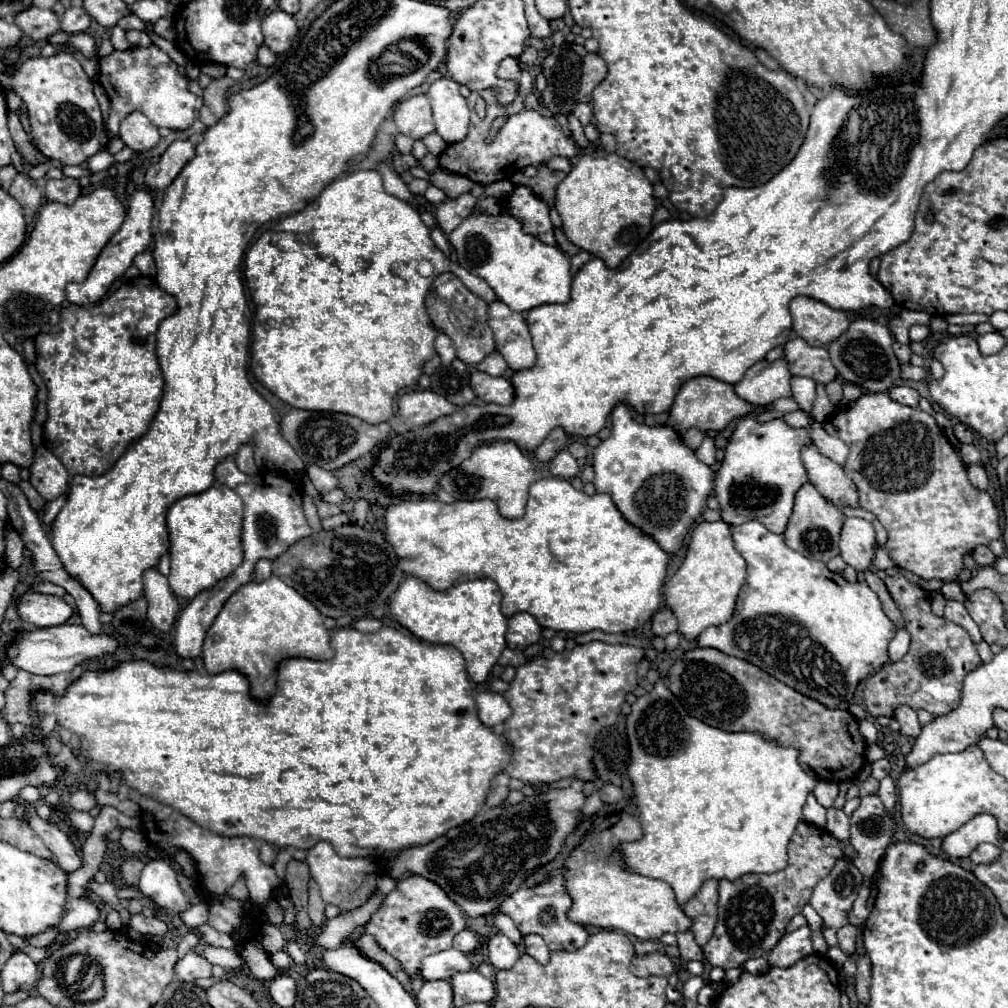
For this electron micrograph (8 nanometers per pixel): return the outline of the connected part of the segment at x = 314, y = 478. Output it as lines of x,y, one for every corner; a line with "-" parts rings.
307,466
305,470
307,478
313,482
313,486
319,490
319,492
329,492
337,486
337,480
331,472
323,470
323,468
317,468
317,466

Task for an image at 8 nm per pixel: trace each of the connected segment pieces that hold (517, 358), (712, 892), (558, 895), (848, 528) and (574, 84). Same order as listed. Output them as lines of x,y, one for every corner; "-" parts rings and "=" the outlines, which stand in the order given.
495,300
489,304
487,324
495,334
497,350
513,370
531,368
535,364
535,350
521,312
515,312
505,302
=
707,880
699,894
683,906
685,916
691,918
691,932
699,946
705,946
717,924
717,882
=
555,870
553,876
535,886
535,888
527,888
527,890
517,890
513,896
505,898
505,902
501,904
501,912
507,914
519,928
519,932
525,934
539,934
545,944
549,946
549,950
555,952
573,952
577,948
581,948
587,940
587,930
575,922
569,922
565,912
571,906
571,898
563,888
563,870
=
847,518
841,530
841,558
855,572
869,570
875,556
875,528
863,518
=
563,44
563,46
555,46
551,50
551,54
545,58
545,62
543,62
543,74
547,78
547,88
543,92
543,100
545,100
547,108
553,114
561,112
561,114
569,116
571,110
579,102
589,102
591,100
593,88
607,74
607,64
605,64
605,60
599,54
587,52
579,44

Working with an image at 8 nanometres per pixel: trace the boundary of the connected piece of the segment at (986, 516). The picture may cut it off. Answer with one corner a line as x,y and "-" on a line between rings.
863,394
823,426
827,434
841,438
849,446
849,460
843,470
859,490
859,506
873,512
885,526
885,550
901,568
917,574
921,580
941,580
949,584
961,574
963,558
969,552
1001,536
999,512
993,500
987,492
971,486
965,462
943,436
931,414
897,404
887,394

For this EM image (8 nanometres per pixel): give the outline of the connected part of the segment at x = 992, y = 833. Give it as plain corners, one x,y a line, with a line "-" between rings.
979,814
959,830
945,836
941,842
941,850
947,858
959,860
967,858
983,842
993,842
993,844
999,842
997,820
993,820
993,816
989,814

